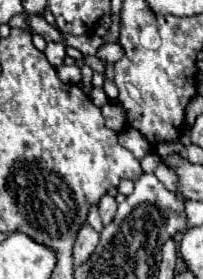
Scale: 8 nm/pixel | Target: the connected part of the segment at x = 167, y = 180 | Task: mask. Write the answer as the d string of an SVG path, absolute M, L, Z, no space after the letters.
M158 166L154 176L164 184L164 188L168 188L170 192L176 192L176 172L172 172L166 166Z

